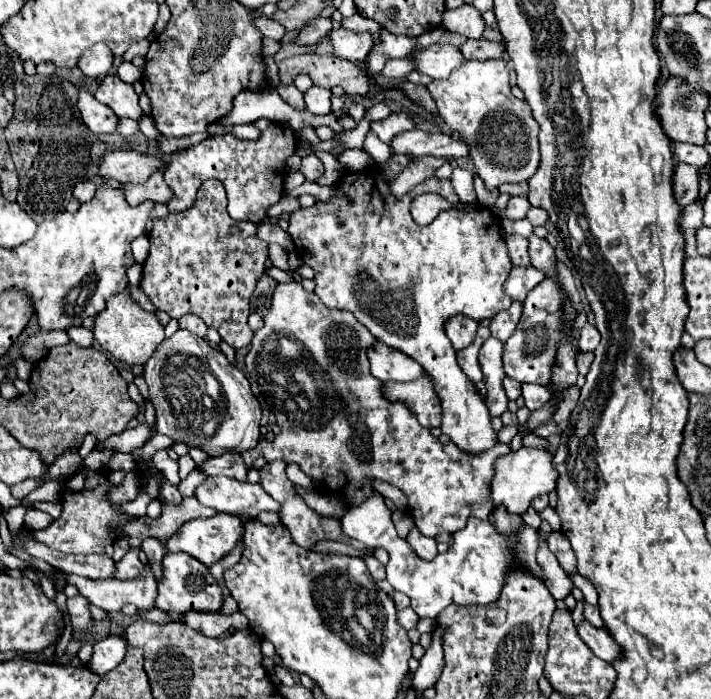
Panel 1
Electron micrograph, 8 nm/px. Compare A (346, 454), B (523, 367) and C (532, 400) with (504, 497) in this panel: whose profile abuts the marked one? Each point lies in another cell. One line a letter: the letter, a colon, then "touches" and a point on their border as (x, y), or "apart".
A: touches (492, 476)
B: apart
C: apart

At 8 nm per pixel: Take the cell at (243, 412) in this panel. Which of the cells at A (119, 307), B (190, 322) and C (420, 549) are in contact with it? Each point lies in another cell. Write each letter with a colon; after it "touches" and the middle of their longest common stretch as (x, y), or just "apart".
A: touches (154, 351)
B: touches (192, 332)
C: apart

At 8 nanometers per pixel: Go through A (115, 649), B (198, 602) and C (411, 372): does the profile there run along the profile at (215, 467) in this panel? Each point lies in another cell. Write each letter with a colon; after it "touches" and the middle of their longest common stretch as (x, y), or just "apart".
A: apart
B: apart
C: apart

